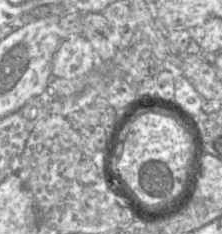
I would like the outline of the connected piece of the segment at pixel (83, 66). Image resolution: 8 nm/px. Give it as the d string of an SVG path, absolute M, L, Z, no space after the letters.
M73 34L61 41L52 61L51 77L77 79L97 69L97 56L82 34Z

